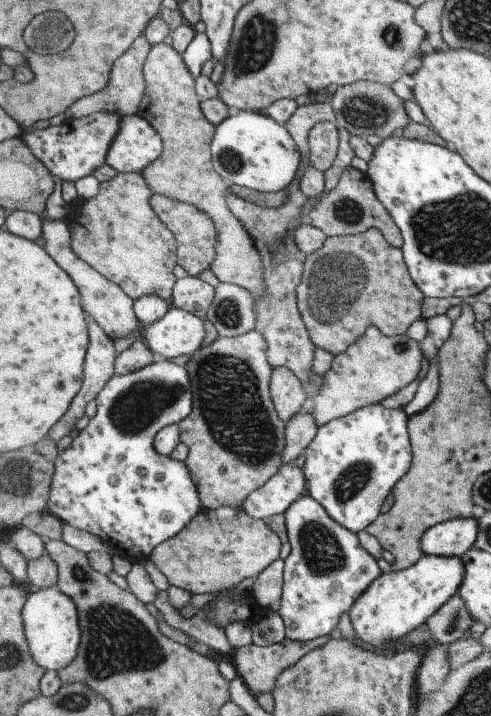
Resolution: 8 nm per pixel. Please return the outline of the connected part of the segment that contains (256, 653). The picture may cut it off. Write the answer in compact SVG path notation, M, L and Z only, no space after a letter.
M330 635L316 638L313 641L285 639L279 644L272 644L268 647L260 647L259 645L248 641L243 644L243 646L239 646L239 648L235 649L231 656L236 664L239 676L246 682L246 685L255 696L263 693L273 694L277 679L284 670L295 666L303 657L306 657L315 649L324 647L331 639Z

